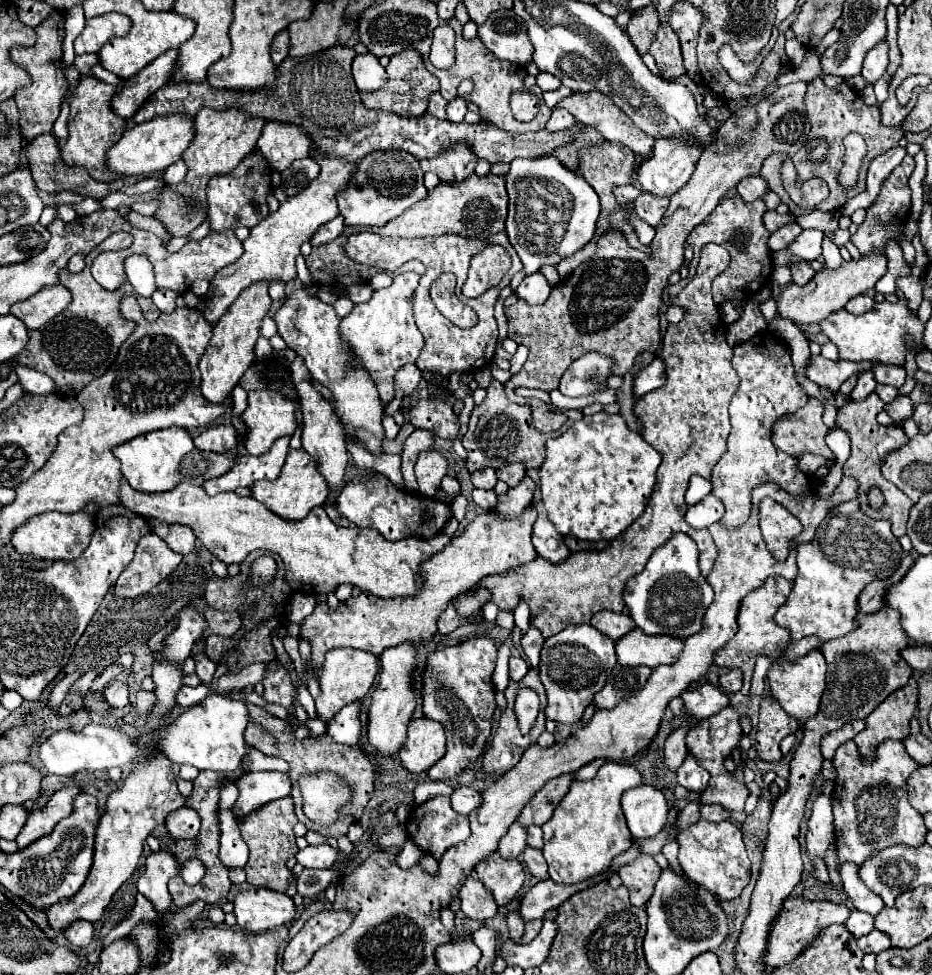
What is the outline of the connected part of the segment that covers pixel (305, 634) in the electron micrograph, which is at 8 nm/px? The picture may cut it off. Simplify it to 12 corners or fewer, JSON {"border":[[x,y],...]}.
{"border":[[537,510],[479,514],[421,564],[415,596],[359,592],[301,622],[325,654],[431,642],[449,602],[537,558]]}

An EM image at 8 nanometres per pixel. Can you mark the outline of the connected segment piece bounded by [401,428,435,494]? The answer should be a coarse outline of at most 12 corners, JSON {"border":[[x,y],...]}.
{"border":[[417,428],[403,444],[403,480],[419,494],[413,466],[421,452],[435,450],[435,434]]}

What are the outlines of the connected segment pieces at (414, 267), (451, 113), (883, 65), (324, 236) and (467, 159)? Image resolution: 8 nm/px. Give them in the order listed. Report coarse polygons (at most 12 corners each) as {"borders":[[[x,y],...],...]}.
{"borders":[[[411,260],[395,272],[387,272],[391,278],[408,271],[423,274],[425,267],[420,261]],[[461,96],[451,100],[447,110],[449,122],[463,122],[467,114],[465,100]],[[887,42],[867,52],[861,76],[873,86],[887,70]],[[337,216],[313,234],[311,246],[327,244],[343,232]],[[465,146],[419,162],[441,182],[461,182],[473,174],[477,158]]]}

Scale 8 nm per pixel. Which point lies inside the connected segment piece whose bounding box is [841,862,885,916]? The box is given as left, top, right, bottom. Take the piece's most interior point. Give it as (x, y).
(863, 899)

